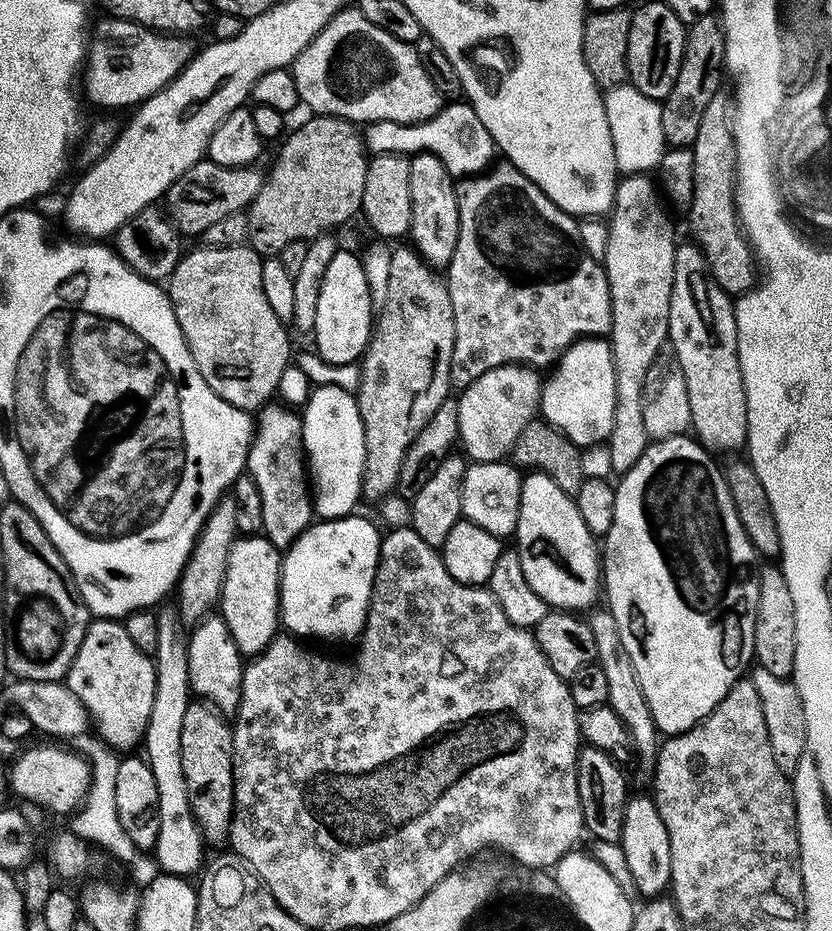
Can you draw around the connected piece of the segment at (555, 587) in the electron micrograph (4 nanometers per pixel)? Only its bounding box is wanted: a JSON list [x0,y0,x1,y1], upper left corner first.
[514,471,602,613]

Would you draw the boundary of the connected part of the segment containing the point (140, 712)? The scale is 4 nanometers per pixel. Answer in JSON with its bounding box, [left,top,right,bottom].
[66,618,156,750]

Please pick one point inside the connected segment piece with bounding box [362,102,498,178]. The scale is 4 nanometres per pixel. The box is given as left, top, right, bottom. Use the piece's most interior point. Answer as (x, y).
(455, 135)

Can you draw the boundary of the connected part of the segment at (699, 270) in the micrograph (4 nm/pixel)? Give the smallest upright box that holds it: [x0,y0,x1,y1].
[668,242,748,454]

